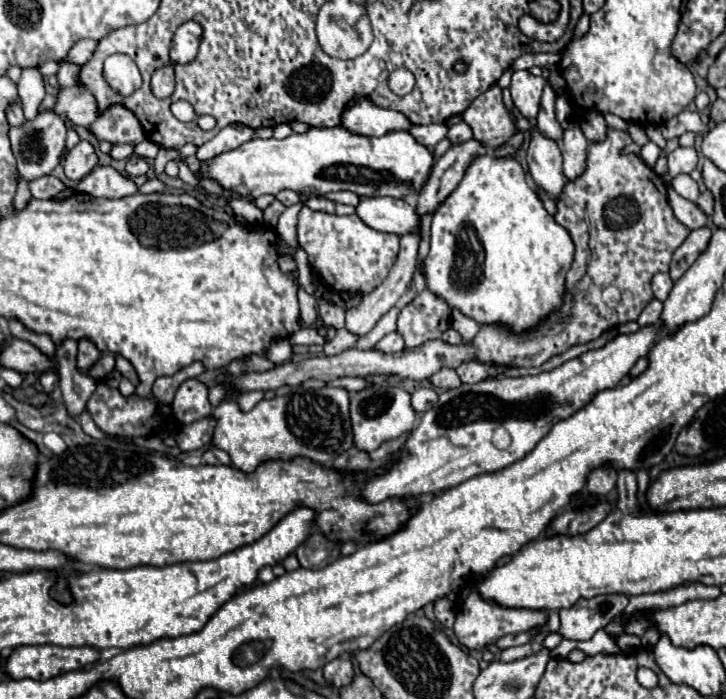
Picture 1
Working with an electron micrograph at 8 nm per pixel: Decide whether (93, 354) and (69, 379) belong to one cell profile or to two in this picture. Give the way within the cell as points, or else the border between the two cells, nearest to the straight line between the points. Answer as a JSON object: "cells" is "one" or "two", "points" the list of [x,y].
{"cells":"two","points":[[78,342],[77,366],[83,372],[87,372]]}

